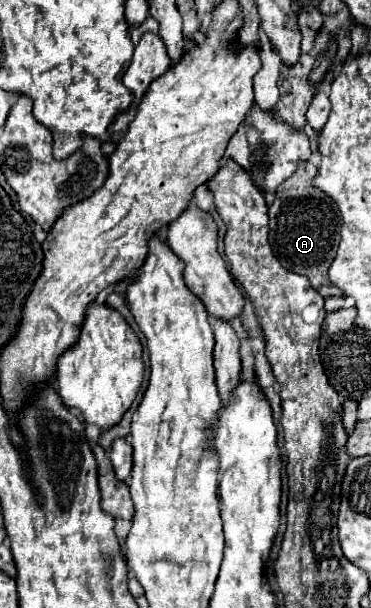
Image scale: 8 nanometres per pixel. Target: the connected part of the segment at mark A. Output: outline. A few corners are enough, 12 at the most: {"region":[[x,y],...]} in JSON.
{"region":[[304,163],[276,189],[270,245],[322,297],[342,217]]}

